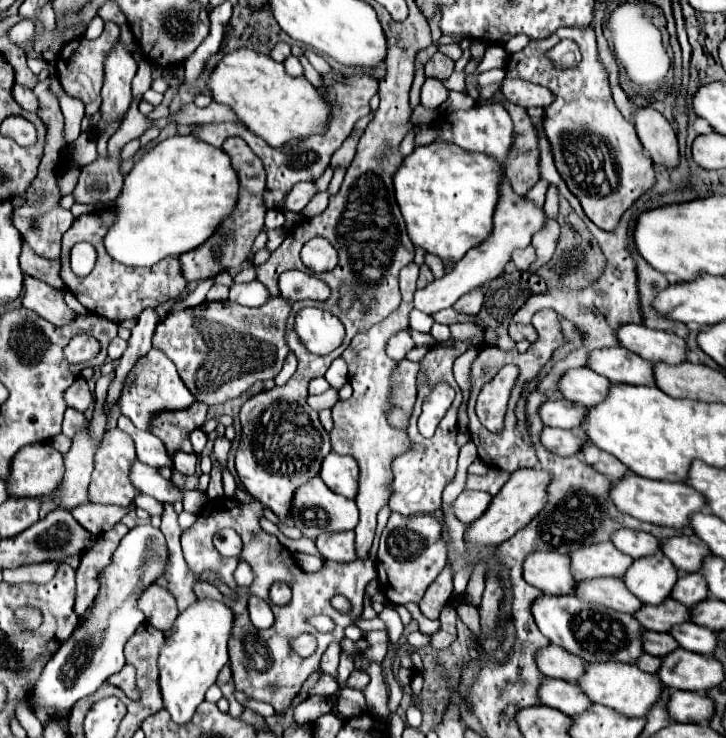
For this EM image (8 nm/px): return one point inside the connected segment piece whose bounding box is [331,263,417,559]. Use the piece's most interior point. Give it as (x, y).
(361, 429)

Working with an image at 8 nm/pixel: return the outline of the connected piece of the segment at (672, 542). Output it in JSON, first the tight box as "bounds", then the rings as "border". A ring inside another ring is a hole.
{"bounds":[663,535,709,573],"border":[[[679,535],[663,543],[663,553],[679,571],[695,573],[701,571],[703,559],[709,555],[709,549],[697,535]]]}

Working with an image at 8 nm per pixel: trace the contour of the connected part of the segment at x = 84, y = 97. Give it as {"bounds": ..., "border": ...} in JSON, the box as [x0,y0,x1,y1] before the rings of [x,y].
{"bounds":[57,23,119,115],"border":[[[105,23],[105,29],[101,33],[99,39],[95,41],[87,41],[85,37],[77,37],[69,43],[65,43],[61,47],[61,51],[57,53],[57,71],[59,71],[59,81],[63,85],[63,89],[67,91],[67,95],[81,99],[85,103],[85,115],[93,115],[100,110],[101,106],[101,85],[103,85],[103,63],[105,57],[109,53],[109,49],[115,45],[115,41],[119,39],[119,27]]]}

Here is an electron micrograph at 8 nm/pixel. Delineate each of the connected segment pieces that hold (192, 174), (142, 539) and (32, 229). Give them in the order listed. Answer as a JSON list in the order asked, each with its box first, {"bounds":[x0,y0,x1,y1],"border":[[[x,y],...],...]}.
[{"bounds":[105,135,239,267],"border":[[[195,135],[169,137],[163,143],[147,149],[141,161],[127,175],[123,191],[115,201],[117,219],[105,235],[105,249],[115,261],[131,267],[153,267],[165,257],[179,257],[193,251],[201,247],[235,209],[237,191],[239,177],[223,149],[213,147]]]},{"bounds":[35,525,169,709],"border":[[[137,525],[121,539],[111,563],[99,571],[99,591],[95,601],[83,615],[79,615],[77,629],[49,659],[39,683],[35,685],[39,707],[71,709],[79,699],[93,695],[111,675],[123,669],[123,647],[145,621],[143,611],[137,607],[137,599],[147,587],[165,575],[167,563],[169,551],[165,537],[153,525]]]},{"bounds":[13,77,75,259],"border":[[[49,77],[39,81],[37,87],[33,89],[33,93],[39,97],[39,111],[37,115],[43,119],[43,123],[47,125],[47,145],[45,145],[45,155],[41,159],[39,165],[39,175],[37,179],[31,183],[31,187],[21,193],[25,195],[25,203],[13,211],[13,225],[19,229],[21,237],[29,243],[29,247],[45,257],[45,259],[59,259],[61,253],[61,237],[63,233],[73,225],[75,217],[71,215],[71,211],[65,211],[59,207],[59,187],[57,187],[57,169],[59,163],[63,159],[63,151],[65,151],[65,137],[63,137],[63,113],[59,107],[57,97],[51,93],[49,87]]]}]

